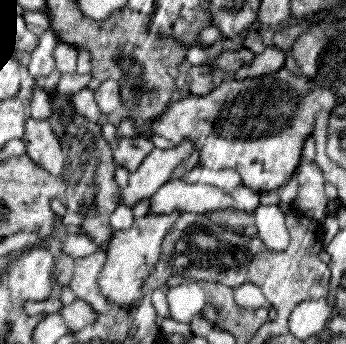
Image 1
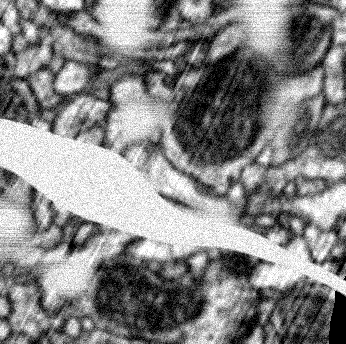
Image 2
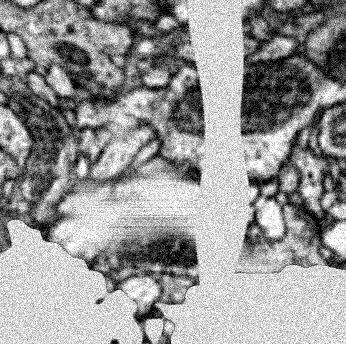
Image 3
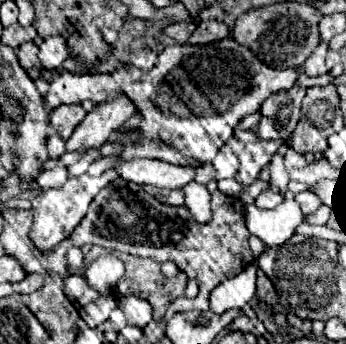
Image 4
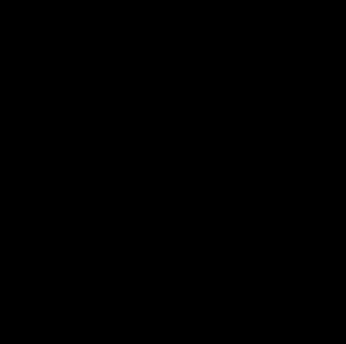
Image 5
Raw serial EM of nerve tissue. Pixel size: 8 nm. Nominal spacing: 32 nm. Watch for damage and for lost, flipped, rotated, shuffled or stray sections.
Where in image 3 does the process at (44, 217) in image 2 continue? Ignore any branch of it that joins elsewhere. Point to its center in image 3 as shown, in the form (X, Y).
(251, 116)

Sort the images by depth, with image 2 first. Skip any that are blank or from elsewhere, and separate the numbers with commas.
2, 4, 3, 1

